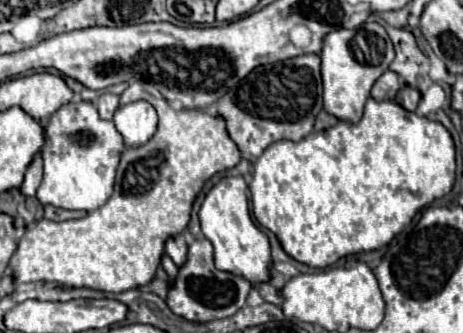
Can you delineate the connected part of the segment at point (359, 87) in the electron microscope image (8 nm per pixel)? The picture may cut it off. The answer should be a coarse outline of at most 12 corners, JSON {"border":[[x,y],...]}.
{"border":[[365,22],[327,34],[325,110],[357,124],[393,44]]}

